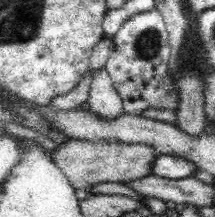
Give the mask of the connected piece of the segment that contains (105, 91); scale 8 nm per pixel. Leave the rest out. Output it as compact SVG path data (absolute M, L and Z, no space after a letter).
M105 66L98 69L92 76L88 104L91 110L102 118L116 118L123 112L120 95L114 89L110 73L106 71Z

